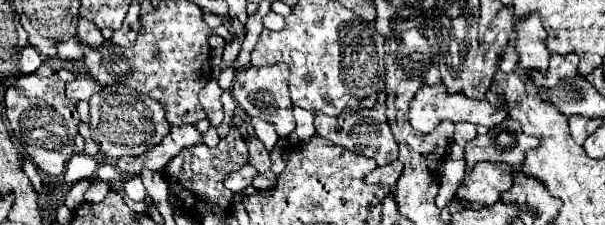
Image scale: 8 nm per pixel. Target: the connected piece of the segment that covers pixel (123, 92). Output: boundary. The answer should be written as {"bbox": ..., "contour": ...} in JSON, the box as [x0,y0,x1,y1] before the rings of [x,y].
{"bbox":[89,86,169,158],"contour":[[[127,86],[103,88],[89,100],[91,106],[91,136],[99,146],[101,154],[109,158],[139,156],[153,148],[169,132],[169,122],[165,120],[165,108],[161,102],[143,96]]]}

